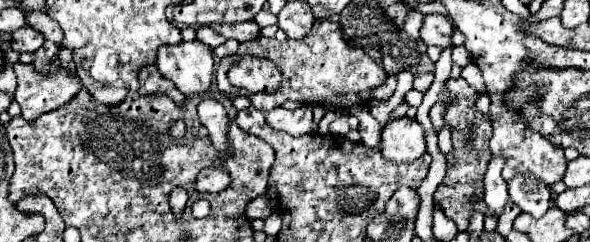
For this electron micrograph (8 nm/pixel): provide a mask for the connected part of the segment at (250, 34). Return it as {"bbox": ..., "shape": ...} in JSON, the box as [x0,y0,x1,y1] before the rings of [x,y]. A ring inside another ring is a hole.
{"bbox":[211,20,259,42],"shape":[[[249,20],[249,22],[237,22],[237,24],[211,24],[216,32],[226,37],[226,39],[237,40],[237,42],[249,42],[259,38],[259,26]]]}

